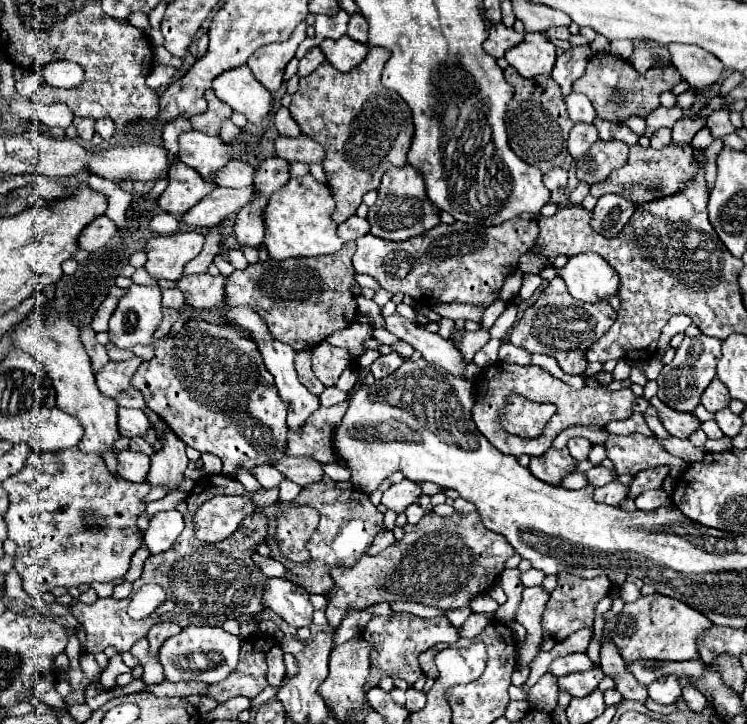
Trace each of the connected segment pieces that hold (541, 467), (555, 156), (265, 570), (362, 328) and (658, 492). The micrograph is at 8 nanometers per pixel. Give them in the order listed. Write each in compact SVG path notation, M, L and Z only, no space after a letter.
M549 449L541 457L533 457L529 471L549 485L561 485L563 477L575 471L577 461L565 455L565 449Z
M513 67L505 69L505 79L513 85L513 97L507 105L509 147L525 163L539 167L543 173L553 167L565 165L567 155L569 155L567 137L569 137L569 131L573 129L573 121L567 115L567 107L563 103L559 85L555 81L547 81L551 77L525 79Z
M253 553L253 563L261 569L261 573L265 577L283 577L285 575L285 567L271 557L263 557L259 553Z
M353 323L353 325L349 325L349 329L341 329L341 331L335 331L333 335L329 335L327 341L331 345L339 345L339 347L349 349L351 357L353 359L359 359L359 355L365 351L363 341L365 339L371 339L371 331L373 331L371 325Z
M655 489L655 491L645 491L643 495L639 495L635 499L635 505L637 509L641 511L653 511L653 509L659 509L663 505L669 503L669 495L663 491L663 489Z

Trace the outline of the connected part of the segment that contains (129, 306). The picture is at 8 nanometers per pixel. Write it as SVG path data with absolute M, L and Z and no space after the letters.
M131 285L119 299L111 319L109 319L109 339L121 349L131 349L133 345L153 345L153 329L161 321L161 287L159 285Z

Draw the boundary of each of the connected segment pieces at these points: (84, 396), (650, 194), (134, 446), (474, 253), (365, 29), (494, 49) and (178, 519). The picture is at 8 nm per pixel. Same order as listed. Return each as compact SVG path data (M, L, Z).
M55 309L30 311L29 315L13 329L13 347L31 355L51 377L57 391L57 407L63 413L73 415L85 429L83 439L79 441L81 451L85 453L105 453L115 451L113 441L117 435L117 403L105 399L93 379L93 367L89 355L85 353L83 343L79 341L79 329L71 323L67 315L59 315Z
M671 143L659 151L655 149L643 149L641 145L633 145L633 151L629 151L629 159L623 167L613 169L611 175L603 181L591 187L591 195L593 197L603 197L607 193L615 193L621 195L629 201L633 201L637 207L645 205L649 201L679 193L681 189L685 189L685 185L689 181L693 181L693 177L697 175L699 165L697 165L697 157L695 157L695 149L687 143Z
M135 437L129 441L129 449L131 451L139 451L139 453L145 453L145 455L153 455L153 447L143 439L143 437Z
M513 217L497 227L481 227L481 225L467 225L461 221L455 221L453 225L437 225L431 231L417 235L405 243L389 243L383 239L373 237L371 233L357 239L357 251L351 257L353 269L357 273L371 275L383 289L391 293L407 293L411 295L419 305L431 307L437 303L471 303L489 307L499 299L499 291L503 287L503 279L517 269L519 257L527 253L539 237L537 221L525 221L521 217Z
M353 15L349 19L349 29L347 29L347 35L353 39L353 41L359 41L359 43L365 43L369 41L369 25L367 21L361 17L361 15Z
M499 23L499 25L493 25L493 27L489 29L489 37L487 37L487 41L483 43L483 49L485 49L489 55L493 55L495 59L499 59L499 57L505 55L507 49L515 47L517 43L521 43L521 39L523 39L523 35L515 33L511 27L505 27L503 23Z
M161 511L153 515L145 529L145 545L151 553L161 553L173 545L183 531L183 515L179 511Z

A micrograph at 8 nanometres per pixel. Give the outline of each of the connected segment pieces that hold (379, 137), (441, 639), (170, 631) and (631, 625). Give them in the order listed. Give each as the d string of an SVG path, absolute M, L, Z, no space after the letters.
M371 47L367 57L347 73L321 63L311 75L299 79L299 91L289 105L301 133L325 147L323 169L337 203L333 211L335 223L343 223L355 215L363 195L379 187L381 175L387 169L407 165L407 151L415 129L409 105L381 83L381 73L389 57L389 49Z
M393 613L389 619L385 617L373 617L367 627L363 629L361 637L373 647L371 649L371 673L365 681L365 691L371 687L377 687L381 677L401 677L409 685L413 685L421 675L421 667L417 657L427 651L429 647L435 647L437 643L449 643L457 641L457 629L449 623L447 617L435 617L435 619L421 619L409 613Z
M163 621L163 623L157 623L149 629L147 633L147 639L149 639L149 645L151 645L151 655L157 655L157 647L161 647L161 643L171 637L171 635L177 635L177 631L181 631L181 625L179 623L173 623L173 621Z
M653 593L649 597L639 597L633 603L625 603L619 615L611 617L603 625L601 643L611 639L619 647L619 655L627 663L635 663L639 659L645 661L691 661L697 659L695 639L701 631L705 631L709 621L699 611L693 611L685 603L677 599L663 597Z

